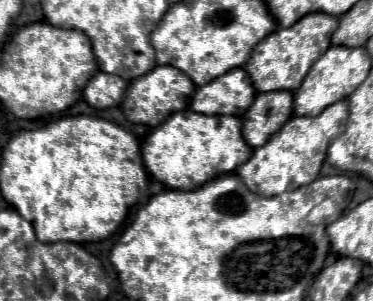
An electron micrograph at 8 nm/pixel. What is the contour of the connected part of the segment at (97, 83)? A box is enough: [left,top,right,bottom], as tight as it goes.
[84,72,128,110]

